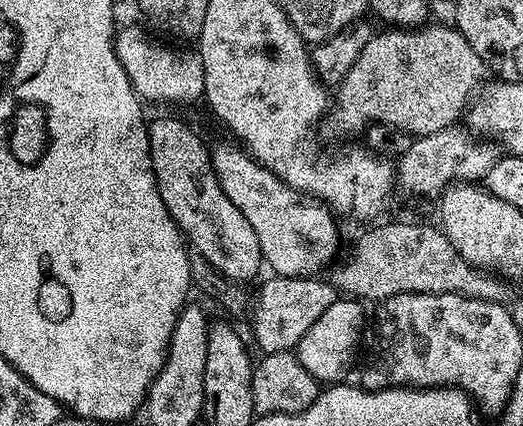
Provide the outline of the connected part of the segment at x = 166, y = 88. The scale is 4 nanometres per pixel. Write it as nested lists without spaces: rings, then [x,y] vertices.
[[[136,25],[117,28],[114,48],[126,75],[132,80],[136,96],[148,101],[169,101],[172,105],[188,105],[204,96],[204,72],[199,52],[187,53],[184,49],[171,49],[151,41]]]

